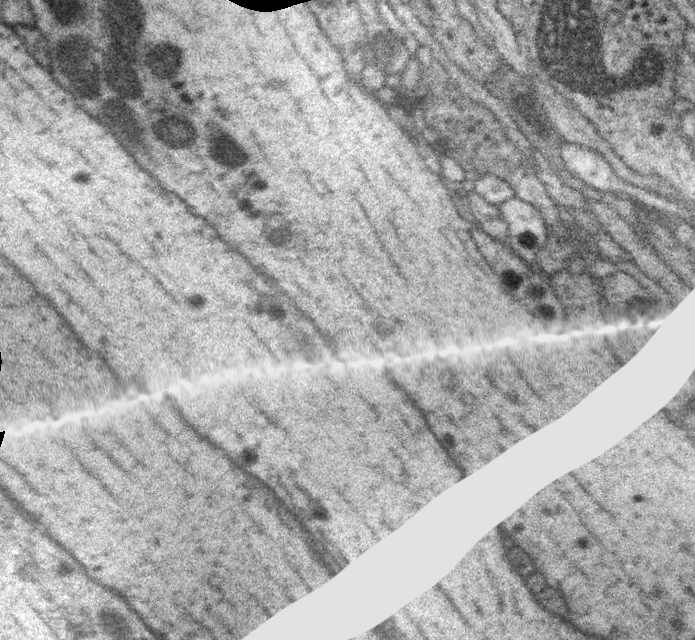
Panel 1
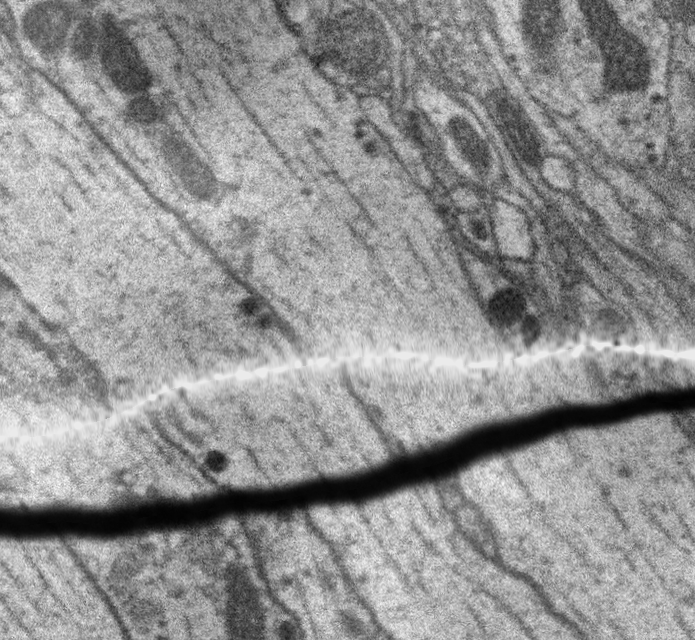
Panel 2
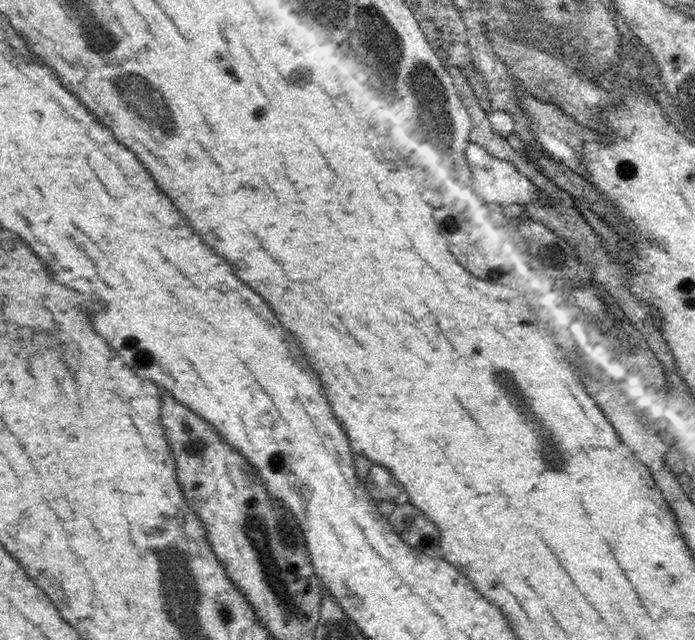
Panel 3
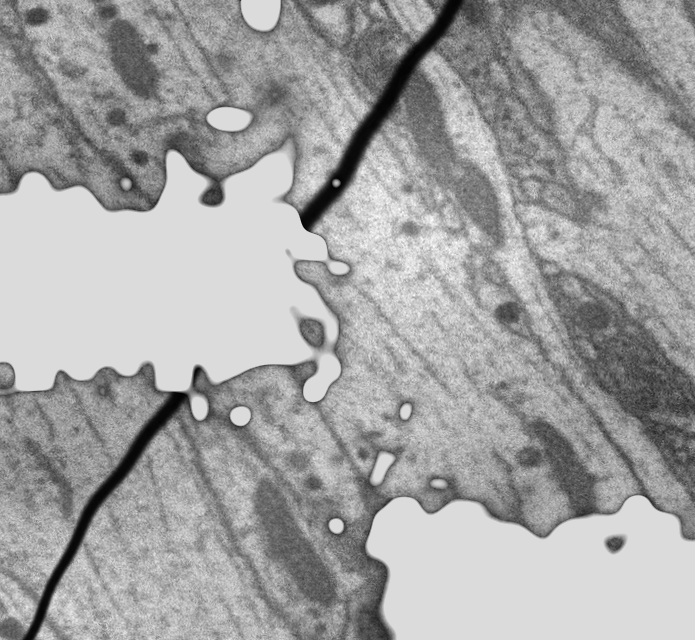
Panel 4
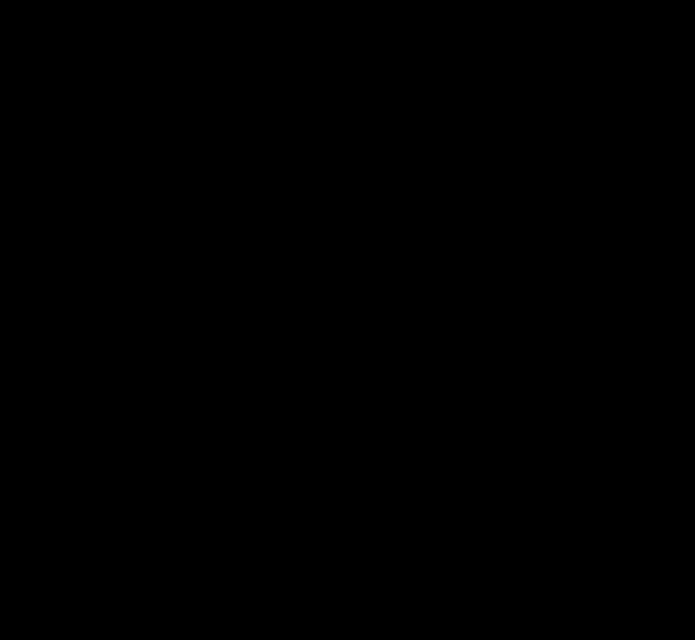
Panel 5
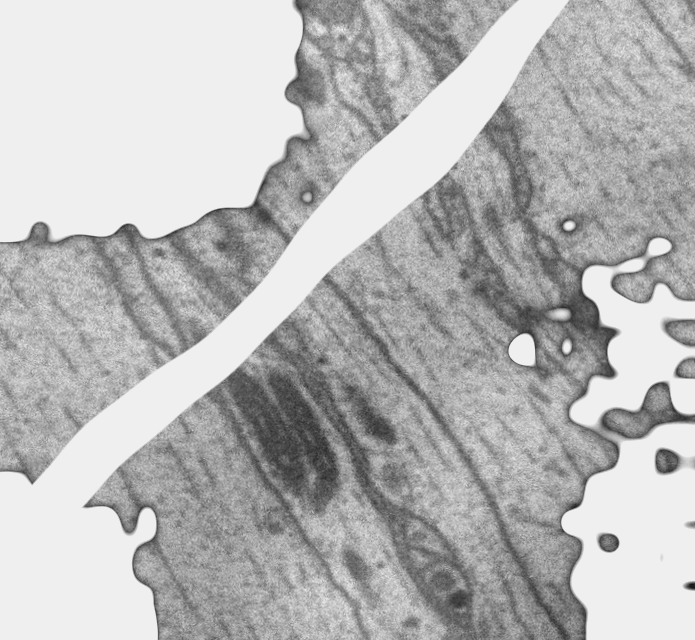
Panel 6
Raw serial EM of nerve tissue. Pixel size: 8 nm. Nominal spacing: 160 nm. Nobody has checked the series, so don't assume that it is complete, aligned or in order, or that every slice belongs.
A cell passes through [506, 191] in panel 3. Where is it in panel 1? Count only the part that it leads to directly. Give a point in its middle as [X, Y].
[527, 232]

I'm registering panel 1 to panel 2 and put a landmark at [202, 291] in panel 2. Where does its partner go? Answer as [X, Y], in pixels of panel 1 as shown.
[229, 294]

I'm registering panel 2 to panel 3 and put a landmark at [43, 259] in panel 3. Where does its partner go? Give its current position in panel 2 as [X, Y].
[85, 339]

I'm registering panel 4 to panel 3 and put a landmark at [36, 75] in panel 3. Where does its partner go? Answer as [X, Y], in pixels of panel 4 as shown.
[86, 126]

